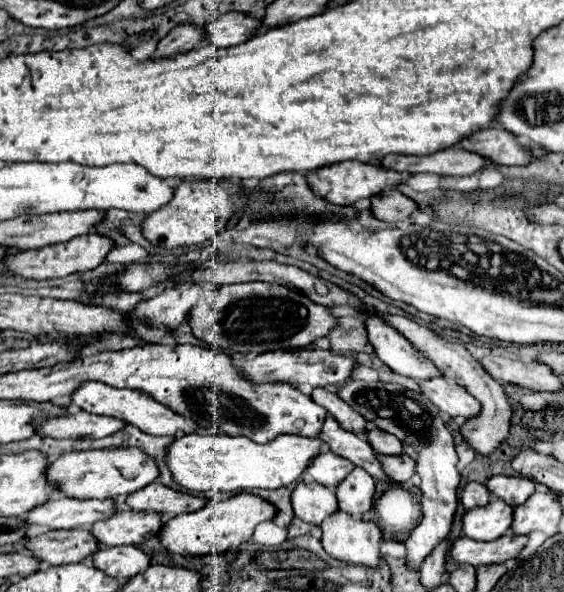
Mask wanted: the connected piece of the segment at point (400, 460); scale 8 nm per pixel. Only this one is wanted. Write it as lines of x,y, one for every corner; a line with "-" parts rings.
375,454
381,460
381,468
385,468
385,476
393,480
395,484
405,484
411,480
415,472
415,462
401,454
401,456
385,456
385,454

